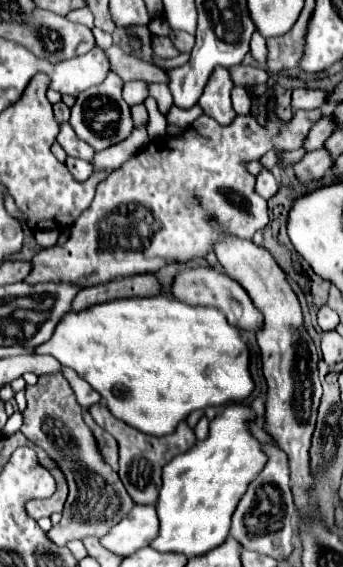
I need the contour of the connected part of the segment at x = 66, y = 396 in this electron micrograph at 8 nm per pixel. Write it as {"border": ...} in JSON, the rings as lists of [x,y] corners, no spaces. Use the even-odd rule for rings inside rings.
{"border":[[[43,374],[35,386],[25,388],[25,396],[27,408],[23,412],[23,434],[31,438],[33,444],[43,448],[47,456],[53,458],[53,462],[61,468],[69,484],[69,494],[79,494],[79,498],[67,500],[61,522],[47,532],[47,538],[57,546],[65,546],[75,538],[103,536],[111,526],[121,522],[121,518],[127,516],[135,504],[117,472],[103,462],[95,436],[83,422],[83,410],[77,404],[69,382],[61,374]]]}

